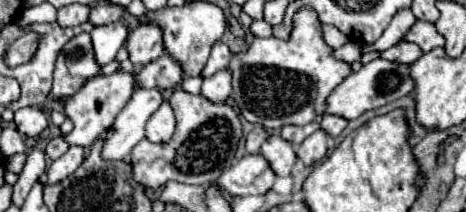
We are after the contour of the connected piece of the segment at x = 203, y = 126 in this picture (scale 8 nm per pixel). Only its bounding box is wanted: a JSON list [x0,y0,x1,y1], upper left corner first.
[132,88,242,188]

